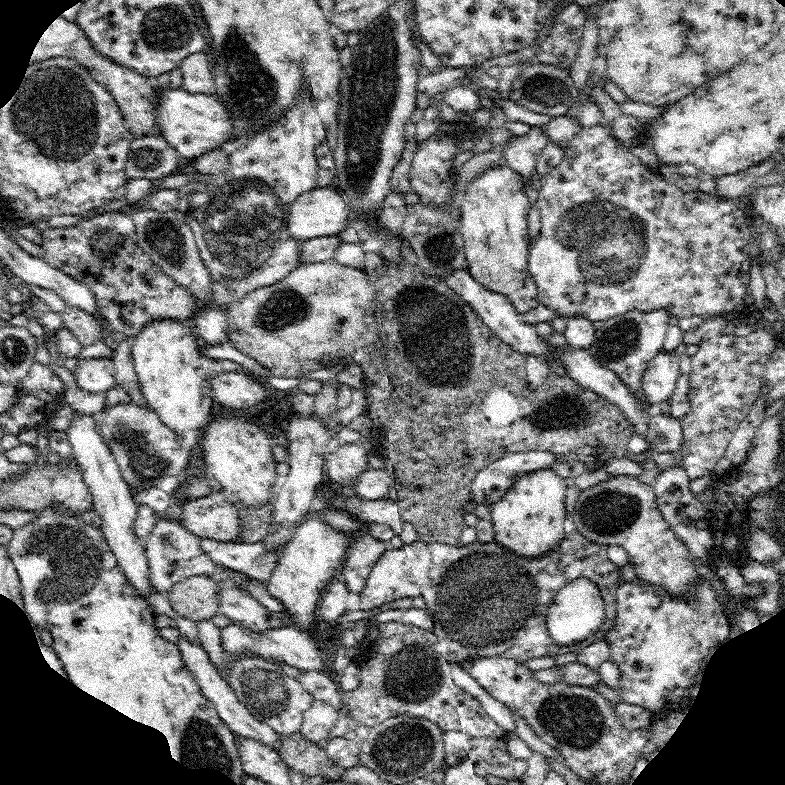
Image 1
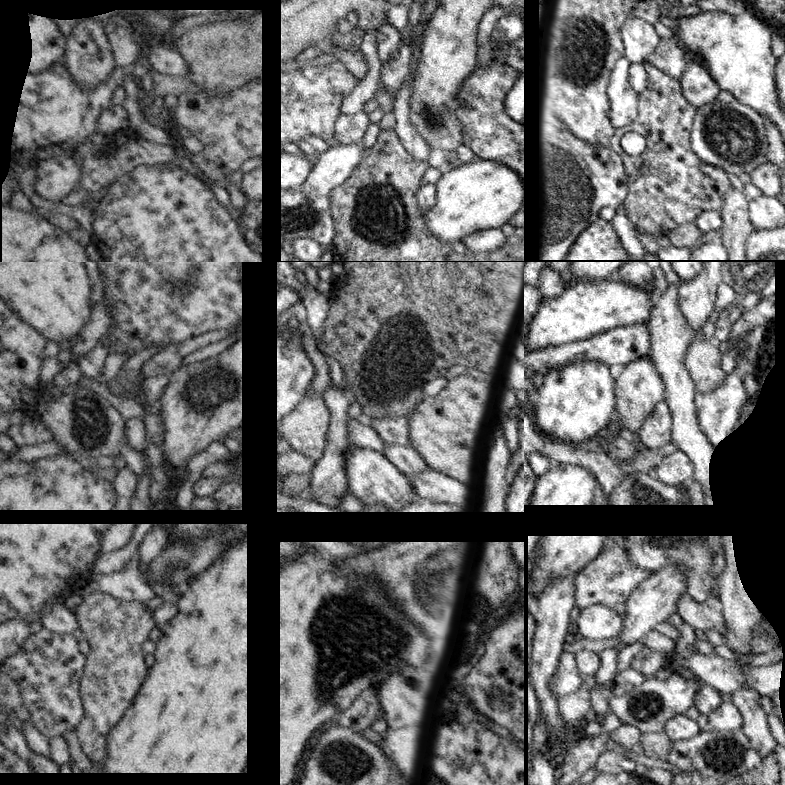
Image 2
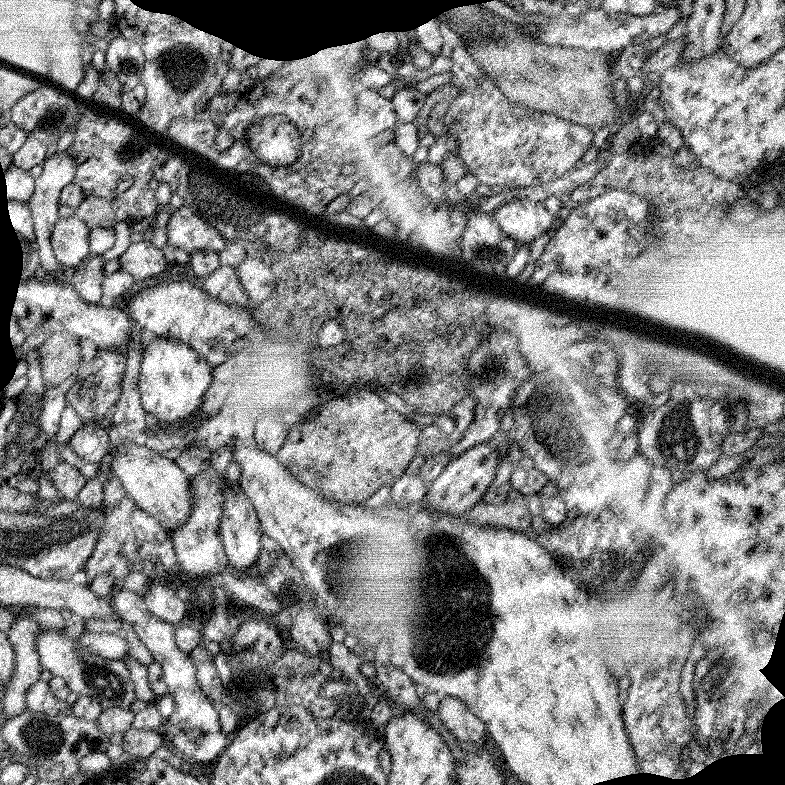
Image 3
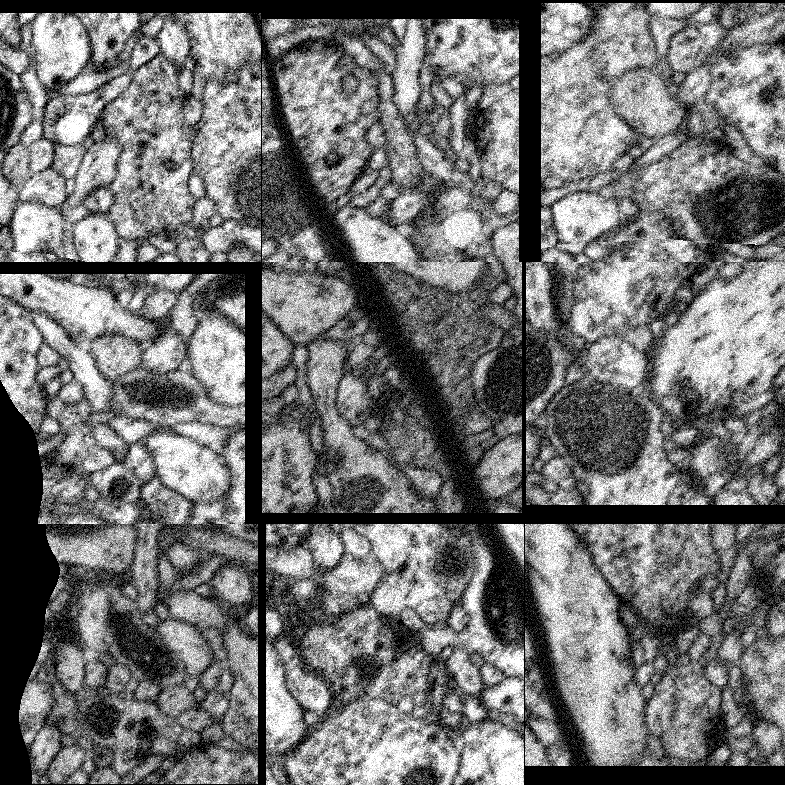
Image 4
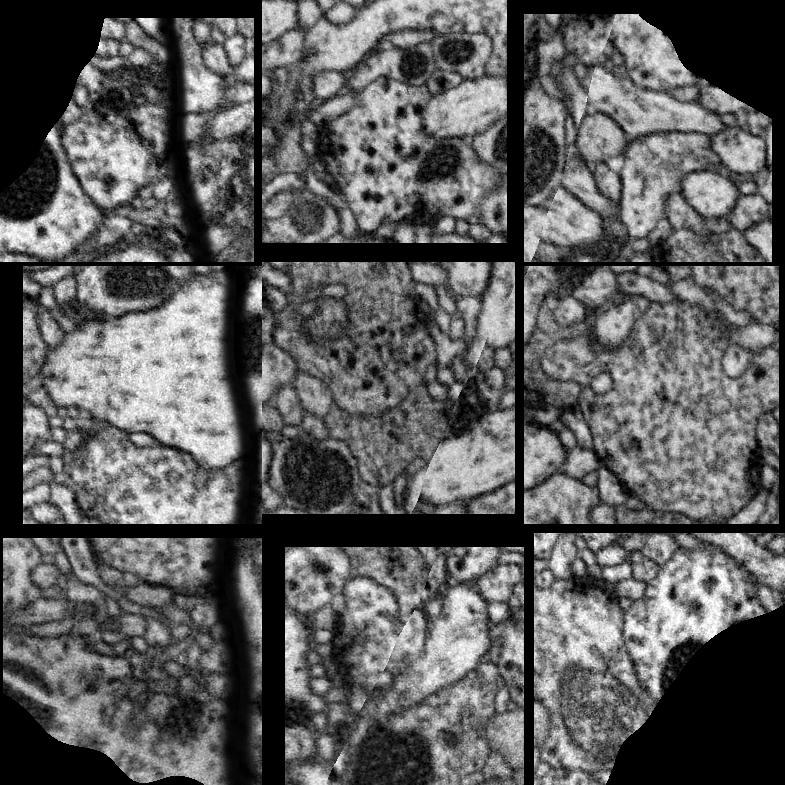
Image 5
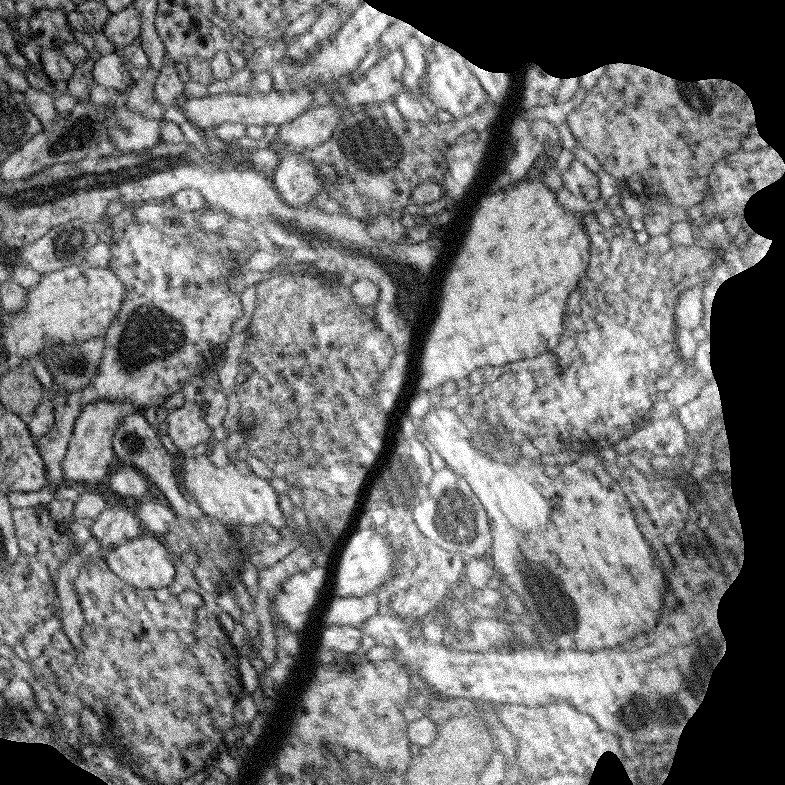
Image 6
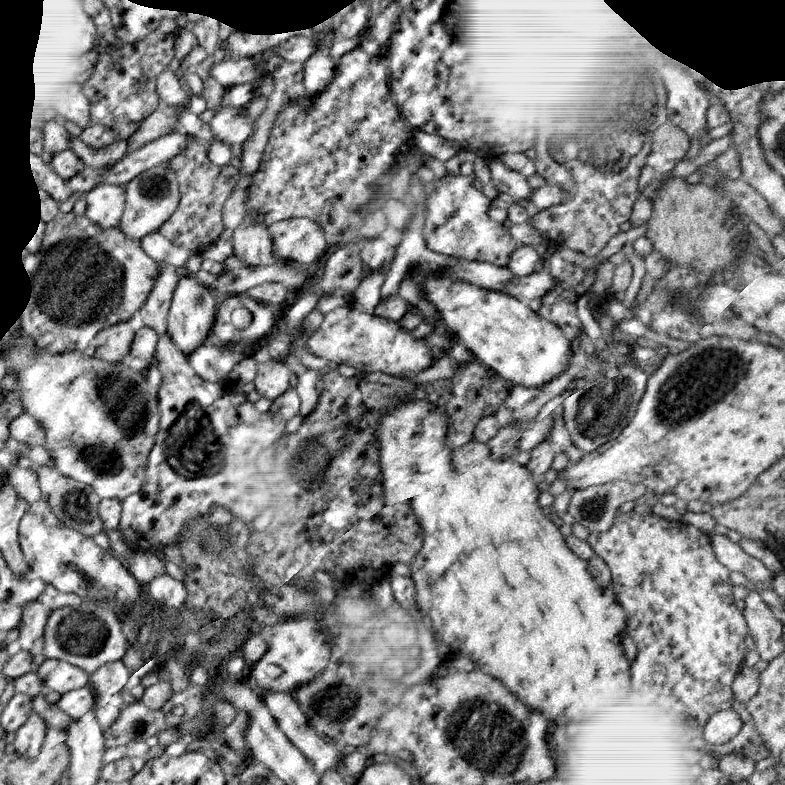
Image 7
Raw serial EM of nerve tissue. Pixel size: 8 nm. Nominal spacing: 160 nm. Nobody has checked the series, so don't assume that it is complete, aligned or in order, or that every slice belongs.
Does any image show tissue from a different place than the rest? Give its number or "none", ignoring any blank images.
none

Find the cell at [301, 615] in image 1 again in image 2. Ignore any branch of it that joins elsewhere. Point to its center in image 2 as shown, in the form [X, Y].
[585, 310]

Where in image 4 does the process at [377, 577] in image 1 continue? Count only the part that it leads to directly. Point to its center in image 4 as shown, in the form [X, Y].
[216, 240]

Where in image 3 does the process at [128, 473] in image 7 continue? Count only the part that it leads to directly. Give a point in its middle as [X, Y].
[157, 486]

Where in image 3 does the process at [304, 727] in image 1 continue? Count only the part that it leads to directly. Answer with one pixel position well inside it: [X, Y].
[17, 185]

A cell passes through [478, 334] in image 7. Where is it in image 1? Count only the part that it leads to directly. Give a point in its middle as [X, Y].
[527, 520]

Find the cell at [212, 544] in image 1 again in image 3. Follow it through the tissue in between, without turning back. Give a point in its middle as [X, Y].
[89, 443]

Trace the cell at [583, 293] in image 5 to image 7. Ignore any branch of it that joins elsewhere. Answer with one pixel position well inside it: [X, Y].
[250, 242]

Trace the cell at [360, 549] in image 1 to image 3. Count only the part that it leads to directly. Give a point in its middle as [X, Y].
[140, 260]

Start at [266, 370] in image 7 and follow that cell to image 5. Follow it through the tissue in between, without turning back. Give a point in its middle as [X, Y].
[468, 267]

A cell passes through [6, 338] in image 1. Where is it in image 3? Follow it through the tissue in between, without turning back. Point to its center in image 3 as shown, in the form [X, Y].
[107, 681]

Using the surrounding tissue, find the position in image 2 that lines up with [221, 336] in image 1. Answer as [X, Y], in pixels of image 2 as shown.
[498, 547]

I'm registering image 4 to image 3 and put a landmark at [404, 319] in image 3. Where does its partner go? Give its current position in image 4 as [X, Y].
[418, 332]

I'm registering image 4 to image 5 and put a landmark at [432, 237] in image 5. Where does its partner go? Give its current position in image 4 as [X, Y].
[318, 380]

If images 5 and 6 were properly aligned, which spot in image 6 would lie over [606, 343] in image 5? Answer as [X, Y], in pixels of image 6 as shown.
[151, 558]

